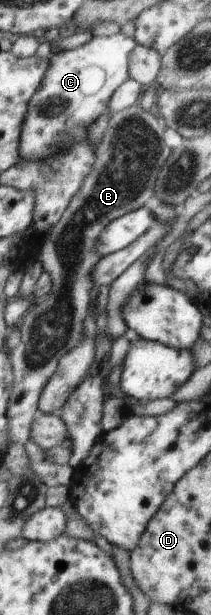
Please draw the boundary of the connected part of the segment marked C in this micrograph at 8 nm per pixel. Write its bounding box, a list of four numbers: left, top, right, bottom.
[19,32,136,159]

